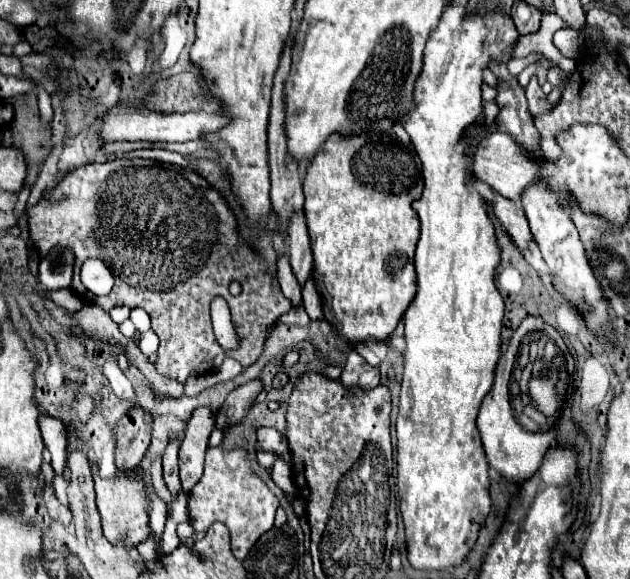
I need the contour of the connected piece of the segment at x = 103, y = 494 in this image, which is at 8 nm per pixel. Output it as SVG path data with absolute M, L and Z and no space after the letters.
M93 467L93 477L97 479L95 491L97 491L97 509L101 513L101 523L103 523L103 535L117 547L117 549L127 549L129 543L135 543L135 529L139 529L141 521L135 517L135 513L147 515L147 499L141 481L137 479L135 473L131 475L121 475L117 473L115 479L99 479L97 467Z

